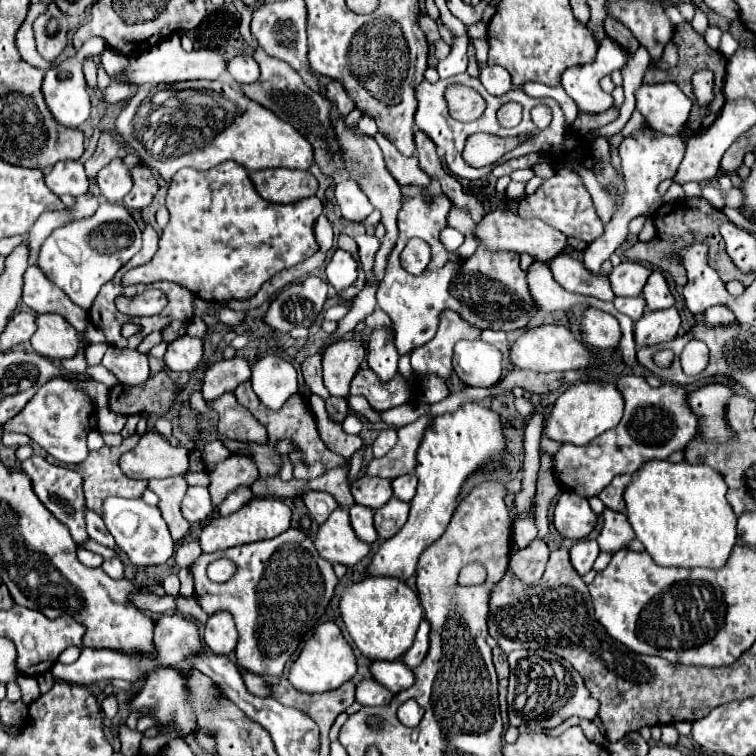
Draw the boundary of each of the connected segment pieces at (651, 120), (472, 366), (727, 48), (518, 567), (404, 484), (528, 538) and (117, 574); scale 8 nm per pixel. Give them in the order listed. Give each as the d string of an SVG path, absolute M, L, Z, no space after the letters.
M675 83L661 85L641 85L635 91L637 109L645 121L659 133L679 135L687 115L691 111L691 101L675 87Z
M481 339L455 345L453 369L463 385L493 387L501 379L501 351Z
M723 32L719 45L719 52L726 58L729 58L738 49L738 42L729 32Z
M535 539L527 549L513 553L509 569L517 579L521 579L527 585L533 585L541 579L547 559L549 559L549 547L541 539Z
M407 473L407 475L401 475L401 477L393 479L391 485L393 485L393 493L395 493L395 497L401 499L401 501L407 501L407 503L409 503L409 501L413 499L413 495L415 495L417 477L415 477L413 473Z
M523 519L513 523L513 541L517 543L519 549L527 547L527 543L531 543L535 537L537 537L535 519Z
M117 557L103 561L101 569L103 569L107 575L111 575L113 579L121 579L121 577L123 577L123 563L121 563Z

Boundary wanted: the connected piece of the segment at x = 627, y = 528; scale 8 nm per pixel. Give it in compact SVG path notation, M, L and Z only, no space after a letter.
M613 509L603 511L603 529L597 537L597 543L601 547L601 551L609 551L615 553L619 549L625 547L627 541L631 541L635 535L631 531L631 525L627 521L627 517L623 513L617 513Z

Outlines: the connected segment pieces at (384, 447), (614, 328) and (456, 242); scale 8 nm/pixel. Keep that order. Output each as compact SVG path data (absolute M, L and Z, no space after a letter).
M395 429L381 431L379 437L375 439L375 443L371 445L373 455L375 455L375 457L383 457L391 447L395 447L395 443L397 443L397 431L395 431Z
M587 309L581 319L581 335L589 347L595 349L617 349L621 341L619 321L599 309Z
M445 227L441 231L441 243L445 245L447 251L457 251L459 245L463 243L463 233L457 231L457 229L451 229L451 227Z

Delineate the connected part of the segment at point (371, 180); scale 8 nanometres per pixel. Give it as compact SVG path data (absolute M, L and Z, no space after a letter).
M337 119L337 123L335 123L335 133L337 133L337 139L339 139L341 149L343 149L345 169L347 169L347 173L349 173L349 177L355 179L355 181L361 185L361 189L365 191L365 195L369 197L369 201L373 203L373 207L379 209L381 215L383 215L381 223L385 225L387 233L385 233L385 237L383 237L383 241L381 241L381 247L379 247L379 251L377 251L377 257L375 257L375 279L381 281L381 279L383 279L383 269L385 269L387 255L389 255L389 251L393 249L395 241L397 241L397 213L399 213L399 209L401 209L401 205L399 205L399 201L401 201L401 187L399 187L399 183L391 177L391 173L387 171L385 161L383 161L383 155L381 155L381 149L377 147L377 143L375 143L373 139L369 139L367 135L359 133L359 131L347 129L345 123L343 123L343 119Z

